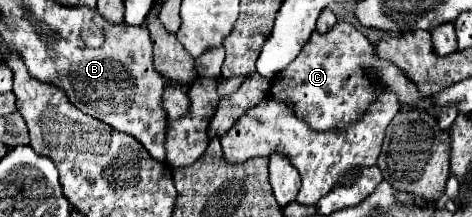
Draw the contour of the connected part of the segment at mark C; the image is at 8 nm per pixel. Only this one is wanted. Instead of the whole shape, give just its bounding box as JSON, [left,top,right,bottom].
[268,22,424,130]

